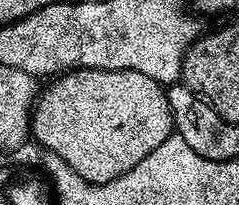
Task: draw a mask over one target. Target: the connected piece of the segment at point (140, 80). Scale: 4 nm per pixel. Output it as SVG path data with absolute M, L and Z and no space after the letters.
M68 69L54 78L51 86L40 92L35 108L31 110L30 136L35 137L44 146L46 152L56 153L81 179L94 185L107 183L117 179L149 151L161 147L165 139L173 135L175 124L169 111L167 90L158 81L149 79L149 75L141 75L141 71L125 71L124 69Z

